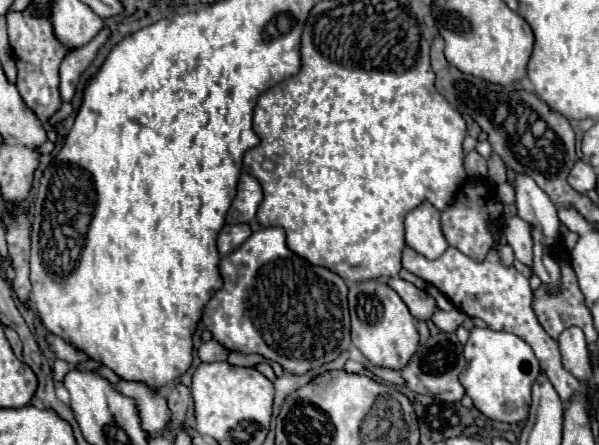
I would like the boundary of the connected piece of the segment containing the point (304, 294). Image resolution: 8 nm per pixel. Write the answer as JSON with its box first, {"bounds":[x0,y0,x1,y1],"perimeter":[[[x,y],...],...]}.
{"bounds":[203,228,351,374],"perimeter":[[[261,228],[257,232],[253,232],[235,252],[227,254],[225,258],[221,258],[221,264],[219,264],[219,270],[221,270],[221,276],[223,276],[223,288],[219,292],[215,292],[215,296],[207,302],[205,310],[203,310],[203,324],[211,330],[213,338],[217,338],[217,342],[221,342],[227,350],[231,352],[243,352],[243,354],[261,354],[269,360],[275,360],[283,366],[285,372],[293,372],[293,374],[303,374],[311,368],[319,368],[331,360],[335,360],[341,352],[345,352],[349,346],[351,346],[351,338],[349,338],[349,310],[347,310],[347,286],[345,286],[345,280],[327,270],[327,268],[321,268],[321,266],[313,266],[309,264],[307,260],[303,260],[301,256],[293,254],[287,244],[285,244],[285,232],[283,228]]]}

